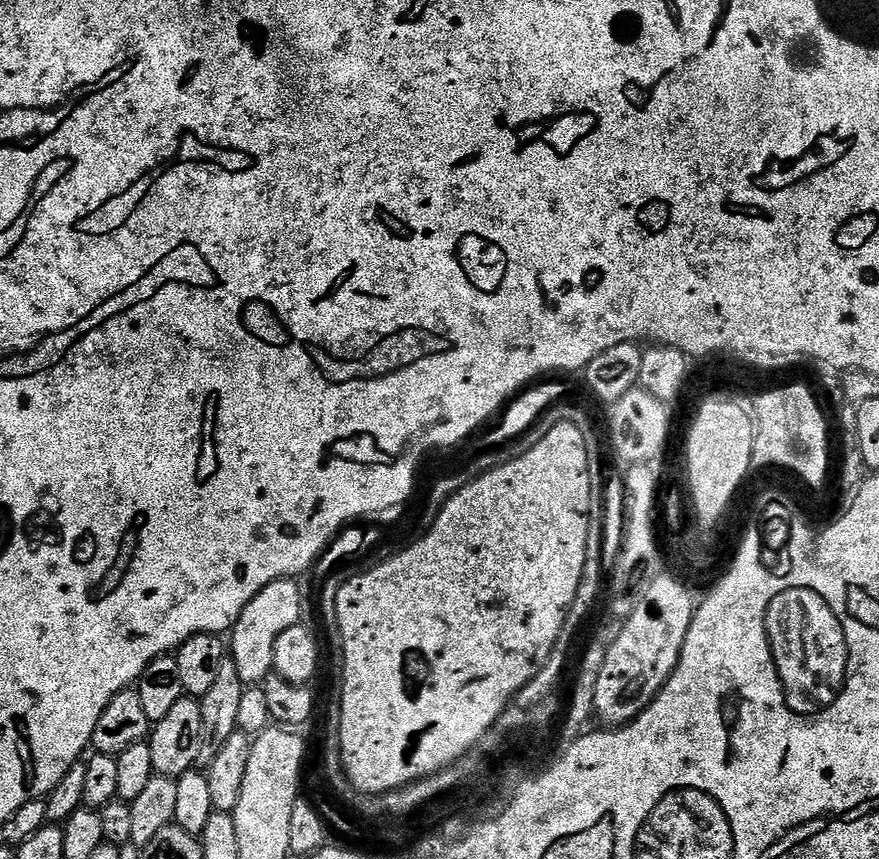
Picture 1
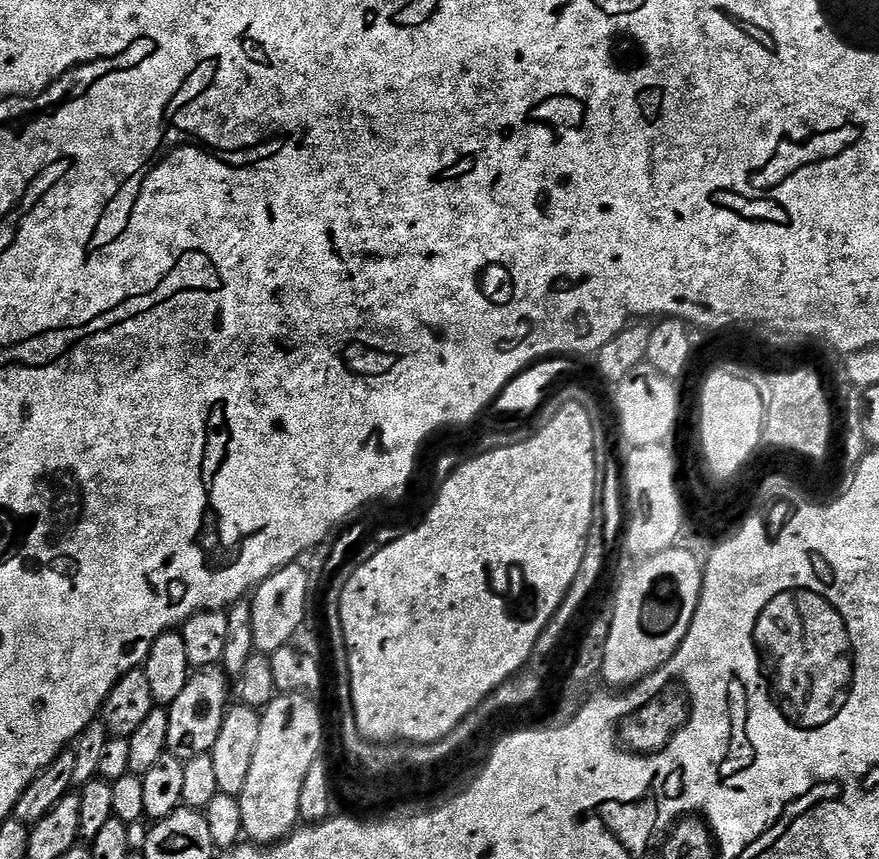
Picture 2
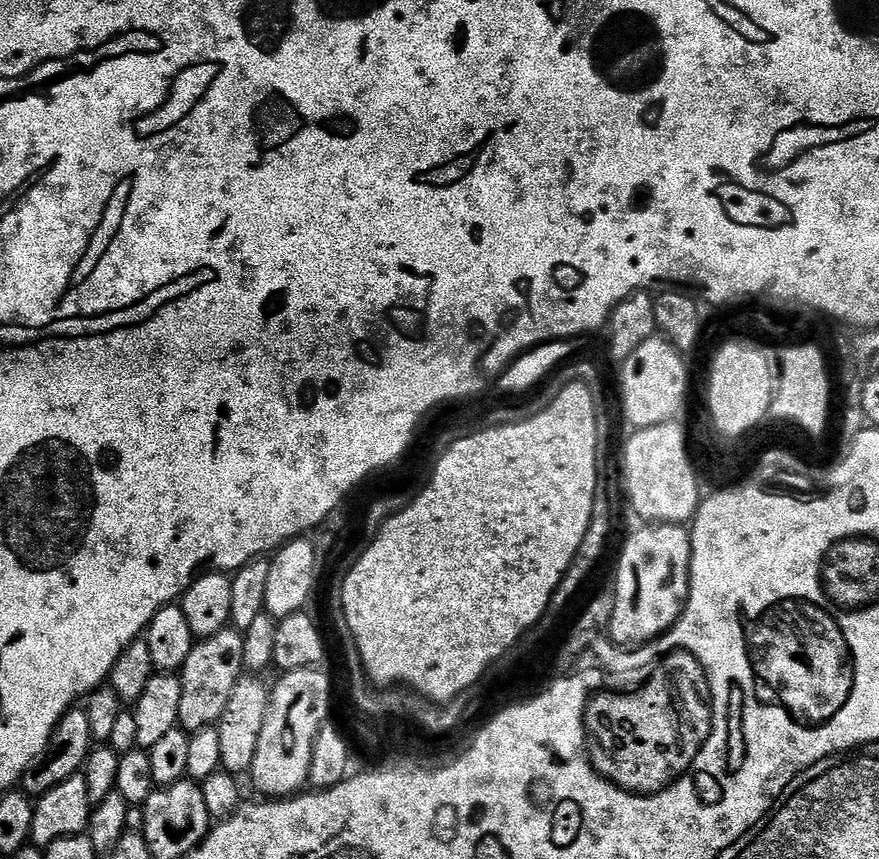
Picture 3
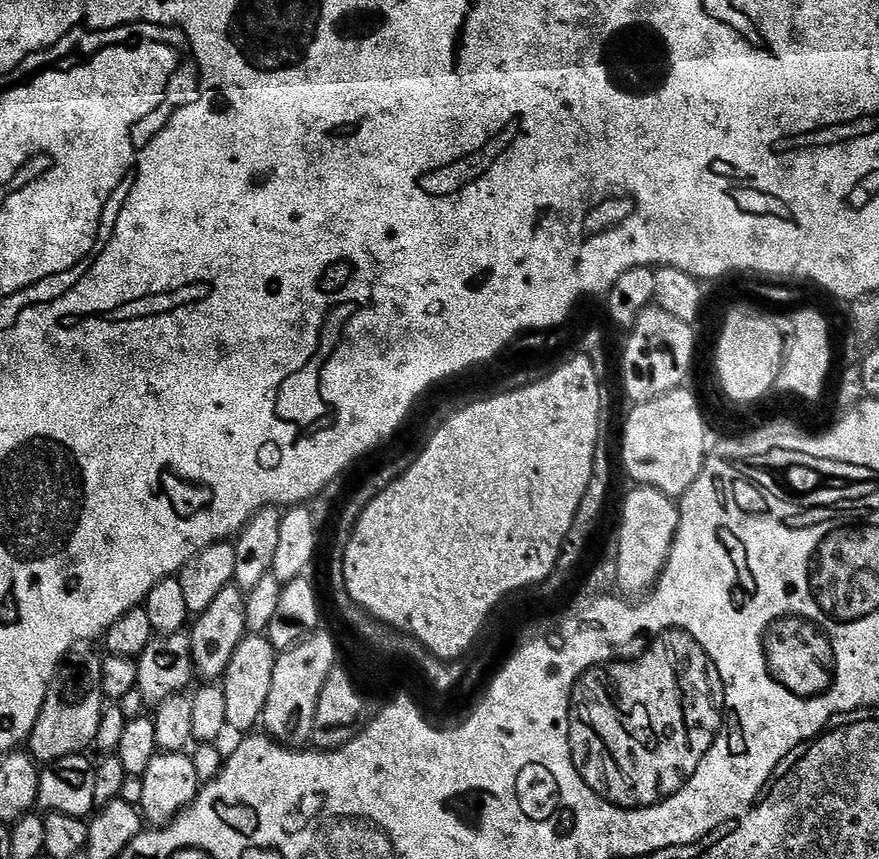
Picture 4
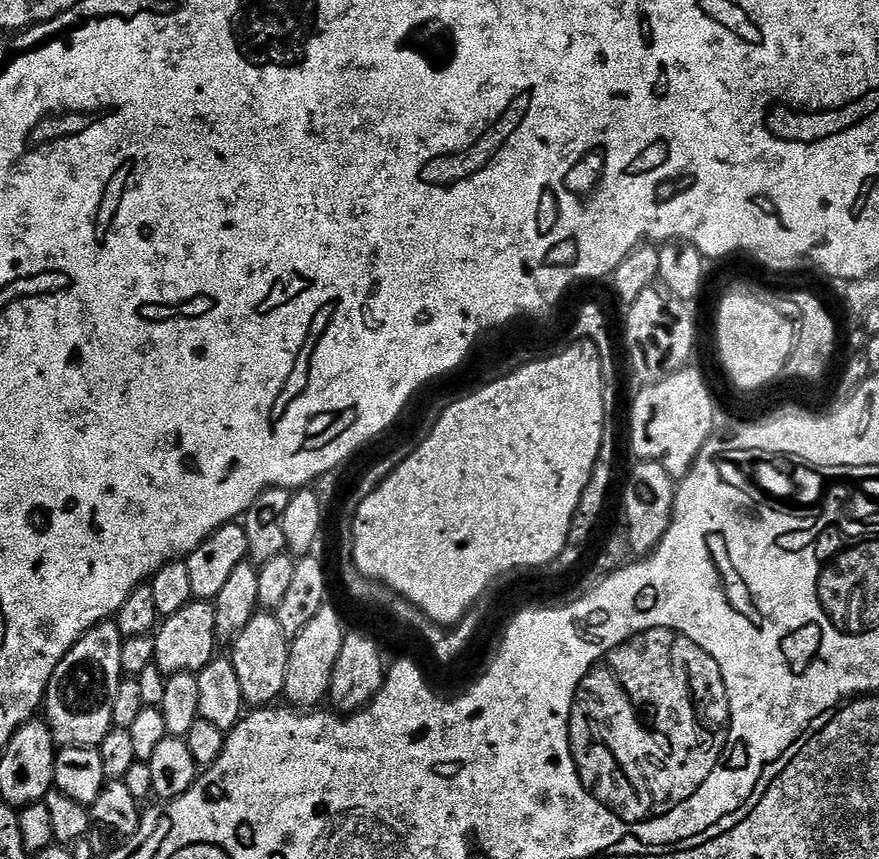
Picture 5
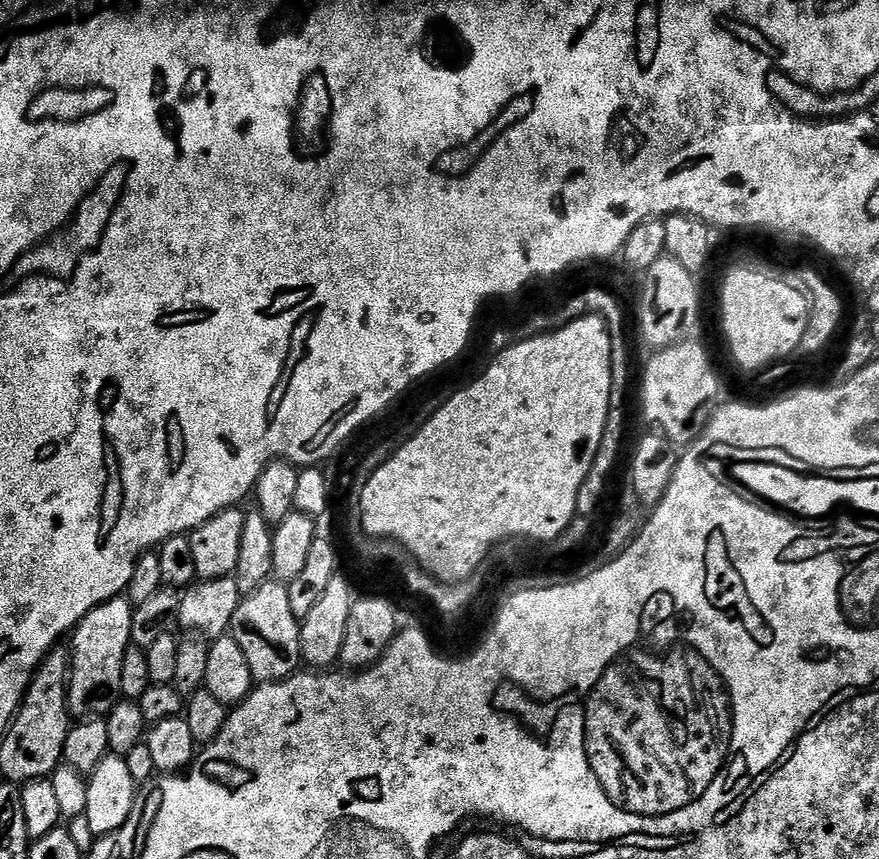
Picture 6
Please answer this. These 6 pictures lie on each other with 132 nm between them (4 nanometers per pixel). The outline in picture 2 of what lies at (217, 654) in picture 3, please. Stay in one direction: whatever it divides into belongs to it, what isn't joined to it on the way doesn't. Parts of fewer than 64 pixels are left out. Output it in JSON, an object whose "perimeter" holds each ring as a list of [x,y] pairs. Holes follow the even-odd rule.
{"perimeter":[[[219,667],[202,668],[189,675],[182,694],[167,705],[168,725],[166,726],[167,755],[178,761],[207,756],[214,742],[218,742],[218,730],[222,730],[224,714],[229,707],[230,680]]]}

